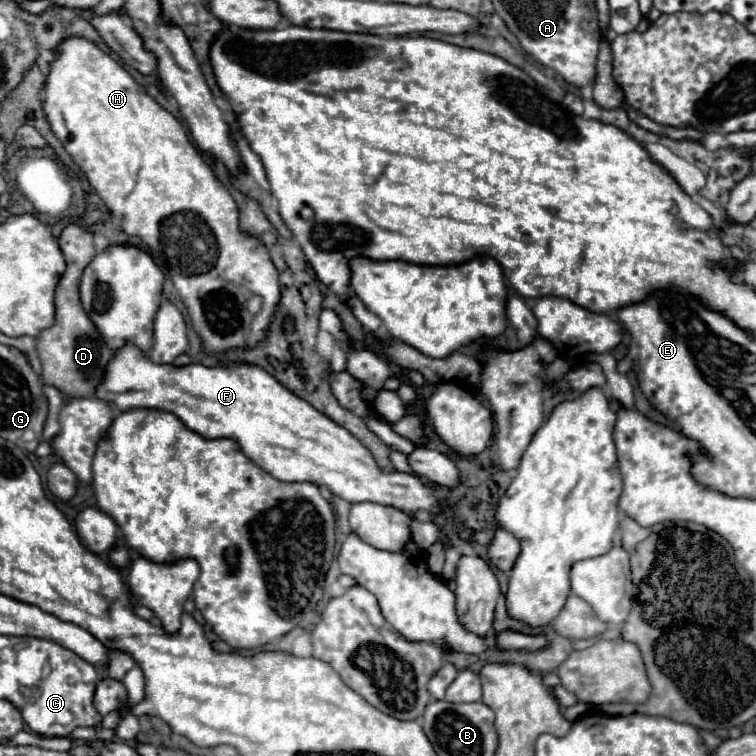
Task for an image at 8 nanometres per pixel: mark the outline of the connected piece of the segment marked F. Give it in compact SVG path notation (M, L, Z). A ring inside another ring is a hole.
M126 344L120 352L114 354L112 364L108 364L104 374L104 384L100 384L96 396L114 404L120 410L130 408L156 408L164 412L176 414L188 428L200 432L208 438L232 438L240 444L242 452L266 470L270 476L284 482L312 482L316 486L326 486L334 496L356 504L356 502L376 502L388 504L408 512L410 516L424 508L432 514L440 510L440 500L434 490L438 488L434 482L424 478L416 478L402 472L380 472L374 456L364 448L348 430L340 428L336 422L328 420L322 412L316 412L306 400L298 398L290 390L286 390L276 378L272 378L266 370L250 364L230 364L206 368L202 364L188 364L182 368L152 364L148 356L144 356L136 346Z

